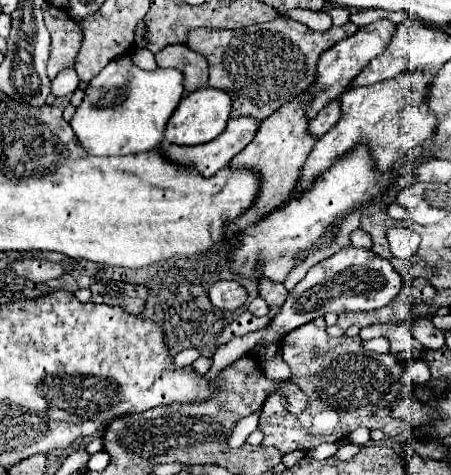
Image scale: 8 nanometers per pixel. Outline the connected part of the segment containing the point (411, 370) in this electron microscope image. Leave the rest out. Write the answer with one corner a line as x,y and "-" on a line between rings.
413,360
403,374
403,382
407,386
425,384
425,382
429,382
429,378
431,378
431,372
429,372
429,364
425,360

